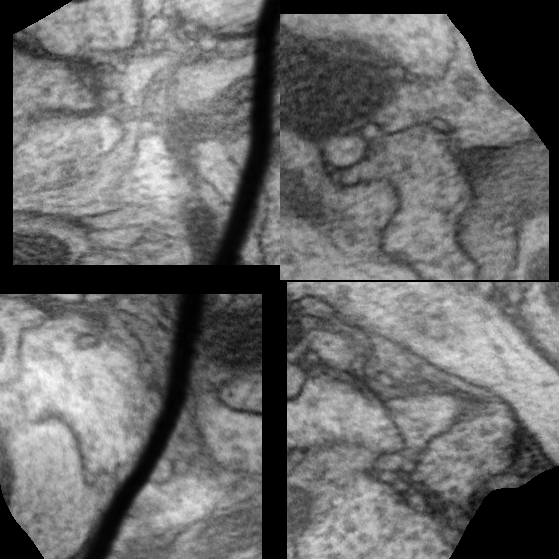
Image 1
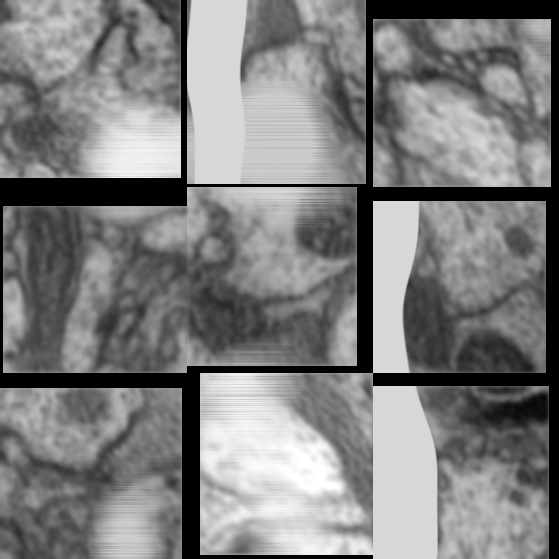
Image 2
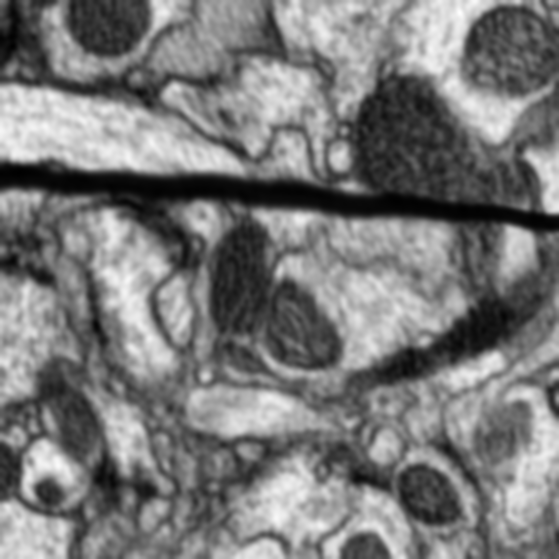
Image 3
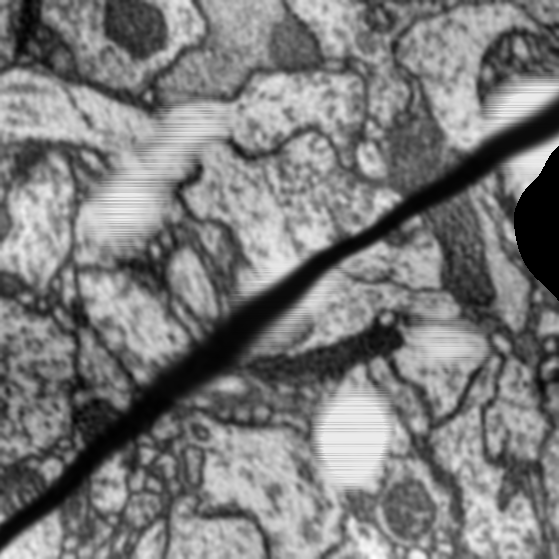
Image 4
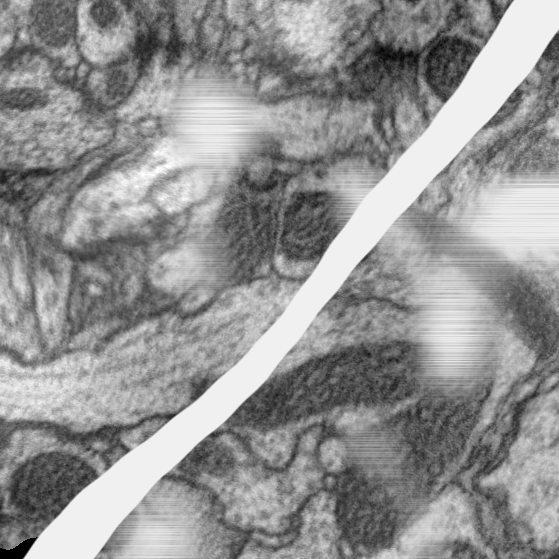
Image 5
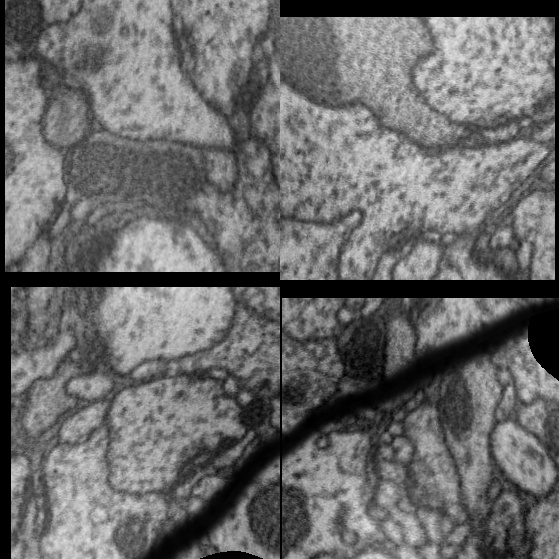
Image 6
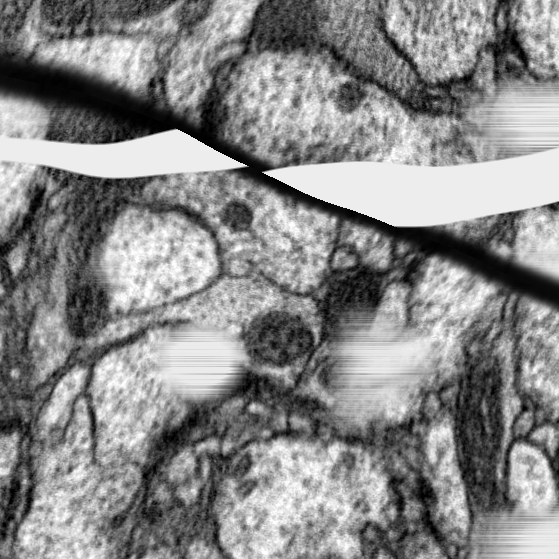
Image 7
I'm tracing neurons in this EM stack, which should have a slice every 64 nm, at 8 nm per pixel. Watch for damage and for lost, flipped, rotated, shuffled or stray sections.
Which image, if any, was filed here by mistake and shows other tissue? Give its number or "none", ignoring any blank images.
none

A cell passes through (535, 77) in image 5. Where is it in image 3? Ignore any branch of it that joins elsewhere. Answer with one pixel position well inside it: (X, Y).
(462, 542)

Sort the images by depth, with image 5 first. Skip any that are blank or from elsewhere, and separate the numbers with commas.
5, 3, 1, 4, 2, 7, 6

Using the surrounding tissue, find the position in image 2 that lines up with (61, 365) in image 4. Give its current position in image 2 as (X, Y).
(380, 169)

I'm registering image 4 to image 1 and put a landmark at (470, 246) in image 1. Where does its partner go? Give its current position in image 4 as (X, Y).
(217, 91)

